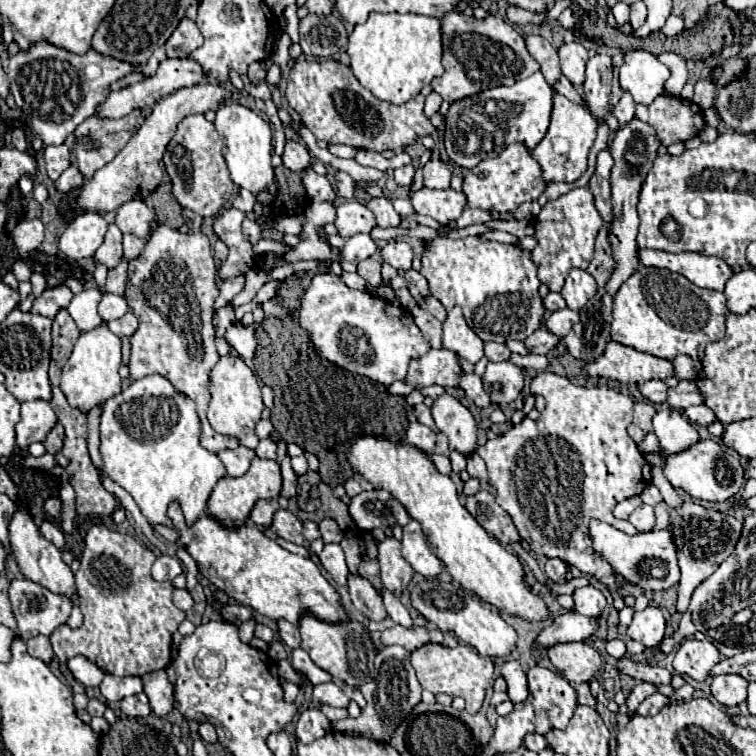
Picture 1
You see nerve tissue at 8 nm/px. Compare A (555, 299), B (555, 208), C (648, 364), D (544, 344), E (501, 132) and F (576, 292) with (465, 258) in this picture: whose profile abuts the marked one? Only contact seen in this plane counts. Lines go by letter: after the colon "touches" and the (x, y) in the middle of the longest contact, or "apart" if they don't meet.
A: touches (543, 304)
B: touches (537, 267)
C: apart
D: touches (533, 332)
E: apart
F: apart

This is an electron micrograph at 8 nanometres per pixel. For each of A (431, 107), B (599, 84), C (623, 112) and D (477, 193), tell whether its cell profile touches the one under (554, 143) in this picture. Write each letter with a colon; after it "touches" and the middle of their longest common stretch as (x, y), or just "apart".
A: apart
B: touches (591, 112)
C: apart
D: touches (540, 167)

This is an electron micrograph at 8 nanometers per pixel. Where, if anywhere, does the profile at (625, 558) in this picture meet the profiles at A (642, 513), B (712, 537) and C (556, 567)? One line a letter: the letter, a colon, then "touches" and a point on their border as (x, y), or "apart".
A: touches (645, 532)
B: touches (677, 554)
C: apart

